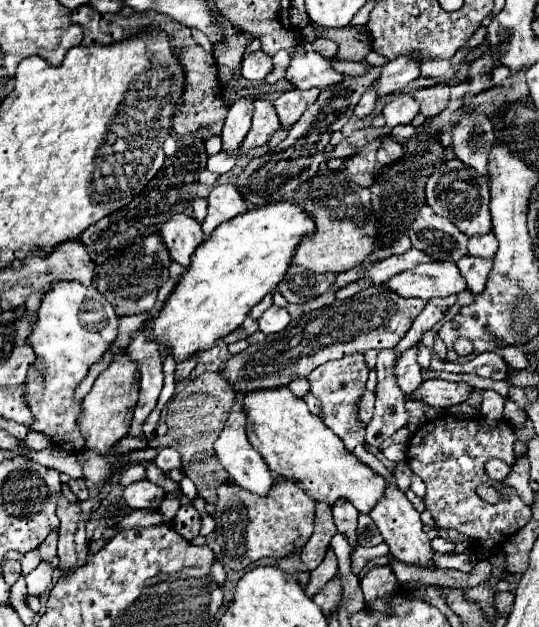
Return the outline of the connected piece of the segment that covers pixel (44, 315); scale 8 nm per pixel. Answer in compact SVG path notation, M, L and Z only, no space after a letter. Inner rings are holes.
M60 280L54 284L38 310L38 322L28 344L36 352L36 362L28 374L24 398L32 410L32 430L46 434L56 446L78 454L84 450L84 436L78 428L82 400L74 398L76 386L86 378L92 364L100 362L118 336L118 318L112 304L96 290L80 282Z

